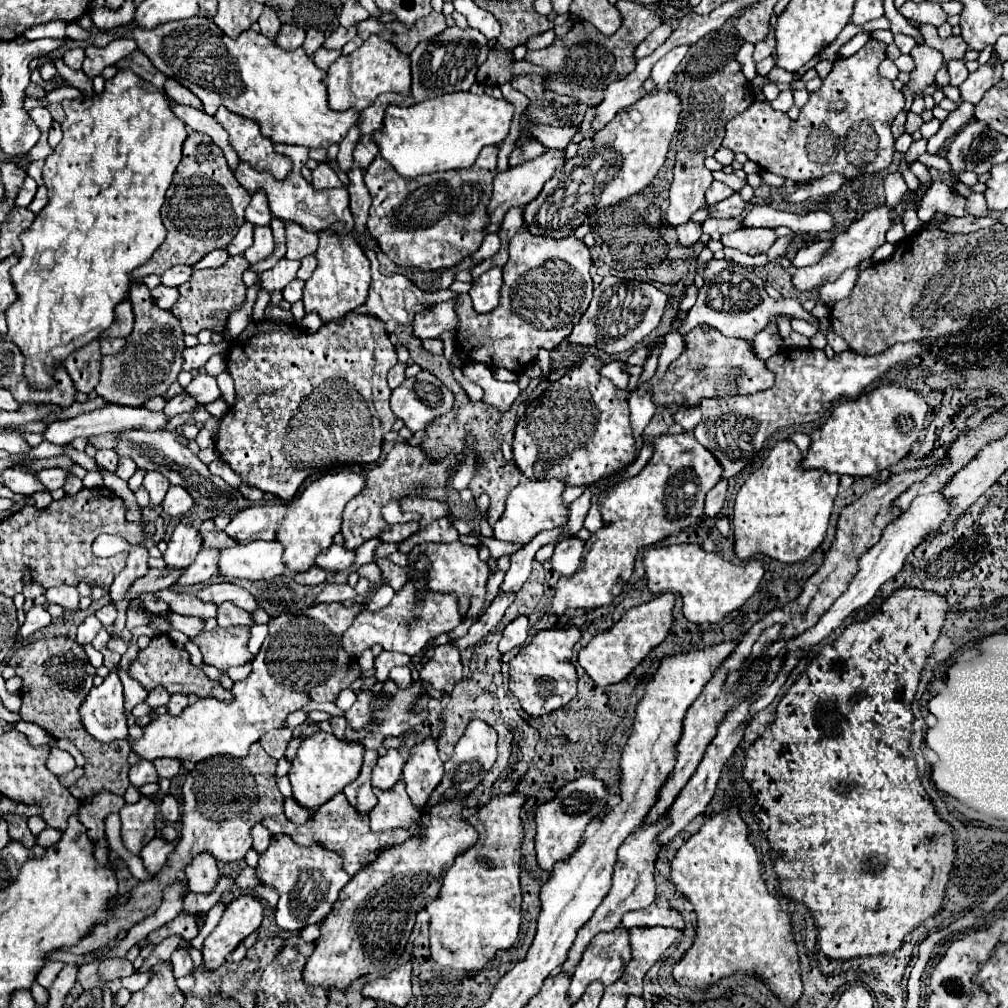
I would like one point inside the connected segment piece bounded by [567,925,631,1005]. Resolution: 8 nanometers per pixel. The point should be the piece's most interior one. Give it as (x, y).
(607, 954)

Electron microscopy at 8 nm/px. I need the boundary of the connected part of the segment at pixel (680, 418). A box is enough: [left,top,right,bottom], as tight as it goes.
[673,407,703,431]

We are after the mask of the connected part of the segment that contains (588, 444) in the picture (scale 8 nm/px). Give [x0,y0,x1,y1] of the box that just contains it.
[513,353,637,485]

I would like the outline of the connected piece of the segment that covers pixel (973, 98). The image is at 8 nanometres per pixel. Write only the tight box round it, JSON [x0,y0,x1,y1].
[959,61,1002,103]

